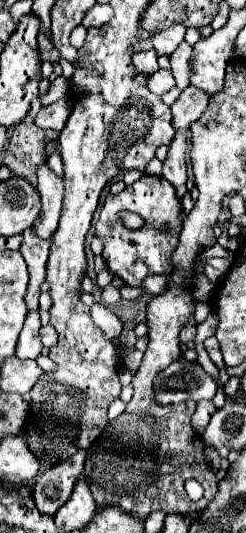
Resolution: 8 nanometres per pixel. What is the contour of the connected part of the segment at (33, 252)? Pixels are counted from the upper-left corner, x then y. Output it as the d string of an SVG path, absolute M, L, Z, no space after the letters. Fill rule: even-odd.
M34 227L26 229L26 233L22 233L22 237L24 237L24 241L22 241L20 253L26 259L28 271L30 271L26 305L32 311L32 309L38 309L40 285L46 281L46 261L48 261L50 241L42 241L40 237L34 237Z

